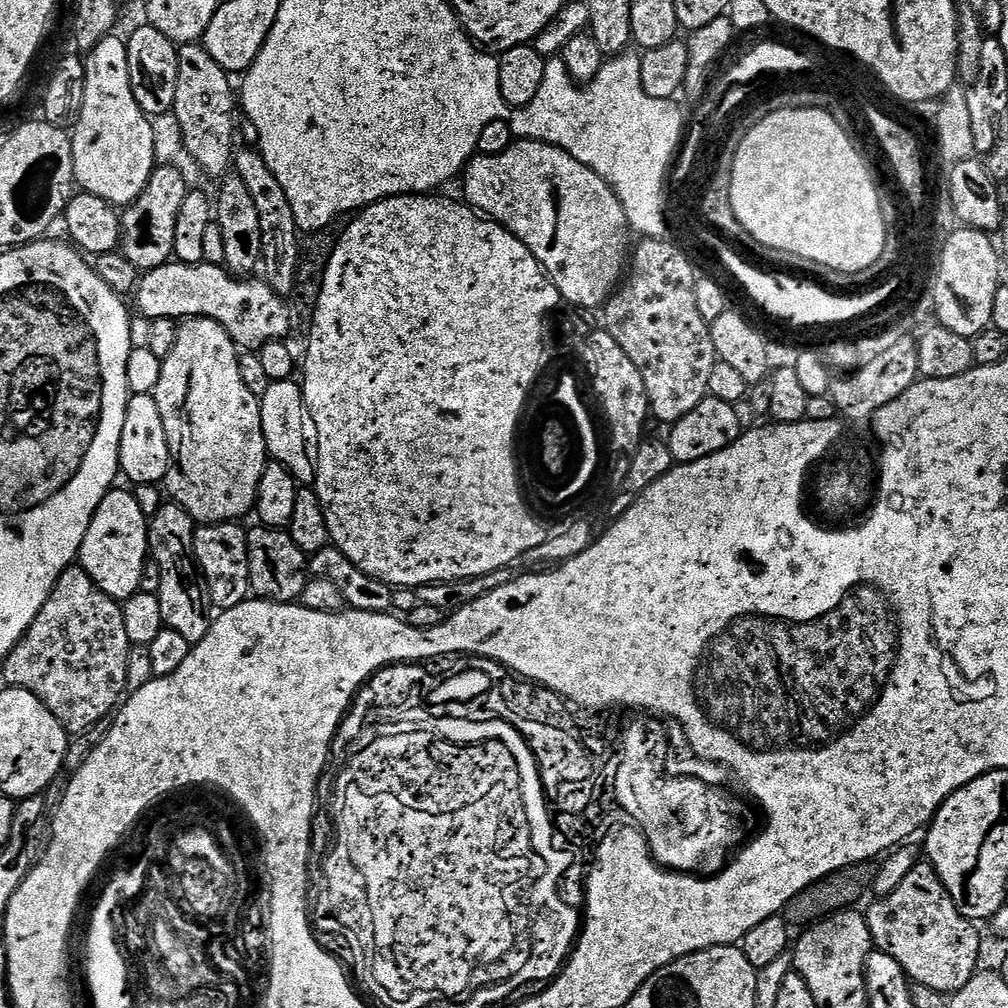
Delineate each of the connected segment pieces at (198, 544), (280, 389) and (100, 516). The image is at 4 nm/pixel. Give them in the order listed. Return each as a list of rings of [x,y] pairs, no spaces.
[[[243,523],[205,524],[197,527],[194,554],[207,599],[213,609],[233,608],[249,599],[252,583],[248,569],[248,533]]]
[[[295,379],[269,383],[260,396],[260,413],[269,457],[301,485],[308,486],[316,479],[316,462],[310,451],[310,417],[304,404],[304,390],[296,383]]]
[[[113,490],[102,498],[96,507],[94,518],[84,535],[78,557],[79,567],[88,573],[88,577],[117,602],[129,600],[141,591],[144,580],[144,563],[149,563],[148,550],[149,517],[142,514],[135,495],[131,491]]]

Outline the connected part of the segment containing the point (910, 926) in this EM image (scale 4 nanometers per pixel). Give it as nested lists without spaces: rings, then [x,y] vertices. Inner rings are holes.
[[[917,863],[894,894],[875,902],[866,909],[872,943],[902,965],[909,981],[943,994],[955,994],[976,975],[981,967],[979,927],[960,913],[931,864]]]

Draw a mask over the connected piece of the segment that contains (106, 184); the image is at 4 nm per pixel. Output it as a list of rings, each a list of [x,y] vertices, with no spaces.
[[[111,34],[102,38],[83,61],[86,74],[86,94],[82,98],[82,114],[76,127],[71,129],[72,157],[76,184],[83,191],[94,194],[113,206],[132,204],[142,194],[153,168],[157,167],[156,132],[152,129],[153,121],[138,106],[134,90],[130,86],[130,62],[128,45],[120,36]]]

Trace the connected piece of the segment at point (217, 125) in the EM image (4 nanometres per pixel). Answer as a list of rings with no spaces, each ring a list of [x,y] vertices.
[[[197,42],[194,44],[182,44],[178,48],[178,90],[174,94],[174,106],[172,112],[174,117],[176,116],[176,124],[180,127],[180,136],[184,139],[184,148],[188,151],[188,156],[205,172],[208,176],[217,176],[217,178],[223,177],[225,173],[233,167],[234,164],[234,147],[232,148],[232,139],[236,136],[236,120],[232,115],[238,112],[238,96],[234,91],[232,92],[232,84],[230,81],[229,73],[222,70],[222,66],[218,66],[218,62],[214,62],[214,58],[210,58],[210,54],[204,48],[203,43]]]

